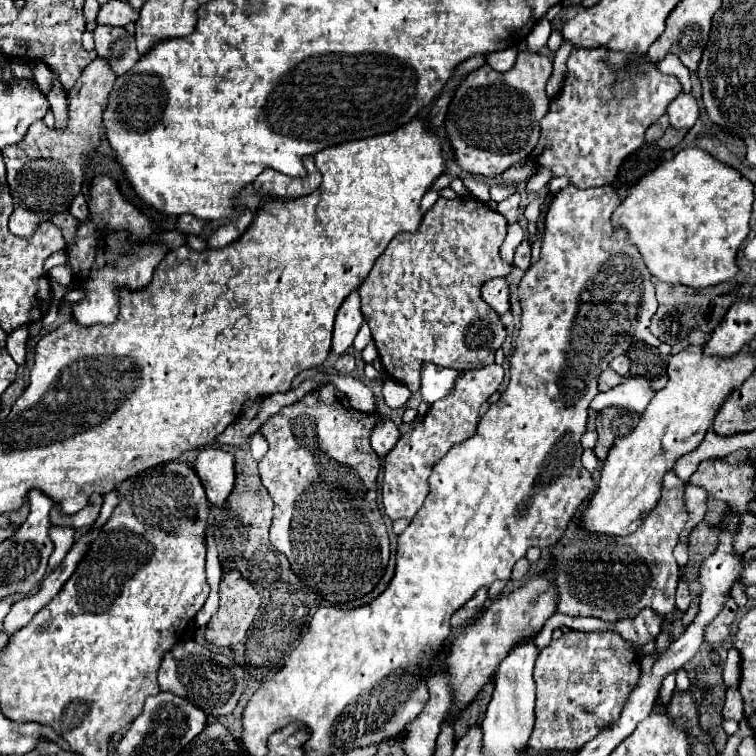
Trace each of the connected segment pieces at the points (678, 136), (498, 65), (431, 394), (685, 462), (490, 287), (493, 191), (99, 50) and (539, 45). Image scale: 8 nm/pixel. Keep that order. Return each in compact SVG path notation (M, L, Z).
M666 128L664 136L662 136L656 144L658 144L660 148L664 148L664 150L674 148L674 146L678 146L678 144L682 142L682 138L686 136L686 132L688 132L688 130L674 130L674 128Z
M515 49L496 51L486 56L487 63L498 72L505 72L512 68L516 61Z
M424 364L420 394L424 396L426 402L434 404L436 400L446 398L454 390L458 376L460 376L460 372L456 372L456 370L440 368L436 364Z
M698 450L696 452L690 452L688 456L682 456L678 462L676 462L676 474L688 483L690 476L696 472L698 468Z
M506 278L488 280L488 284L482 288L482 296L500 316L510 310L510 284Z
M500 184L490 186L490 198L492 198L494 202L502 202L502 200L506 200L506 198L512 196L514 192L516 192L514 186L500 186Z
M98 24L94 30L96 54L112 64L112 70L122 76L126 74L140 58L134 36L130 36L124 28L112 28Z
M544 18L544 20L540 20L540 24L536 24L536 28L528 34L528 50L540 52L540 50L546 46L546 42L548 42L548 32L550 32L548 20Z

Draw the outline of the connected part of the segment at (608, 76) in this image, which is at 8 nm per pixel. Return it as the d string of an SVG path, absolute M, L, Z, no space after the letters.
M604 48L594 50L574 50L568 58L568 74L562 84L562 94L558 94L550 102L550 112L540 122L542 132L538 146L532 152L532 158L538 166L548 166L552 176L568 176L570 182L578 188L604 186L614 182L620 164L628 154L638 150L644 144L644 132L650 124L654 124L662 114L666 114L668 104L682 92L682 84L676 76L662 74L656 66L648 64L644 56L634 58L634 62L642 62L648 70L646 74L632 74L628 68L622 72L612 72L604 64Z

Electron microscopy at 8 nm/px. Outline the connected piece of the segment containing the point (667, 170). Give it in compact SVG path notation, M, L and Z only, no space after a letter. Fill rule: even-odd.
M684 148L628 190L612 222L628 230L652 276L668 284L708 288L738 272L736 256L750 232L754 184L700 148Z

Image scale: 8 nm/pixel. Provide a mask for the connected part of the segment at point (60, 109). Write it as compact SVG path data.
M54 78L54 88L48 94L48 102L52 106L52 114L56 118L56 128L64 130L68 122L68 102L66 102L66 92L60 88L60 82Z

